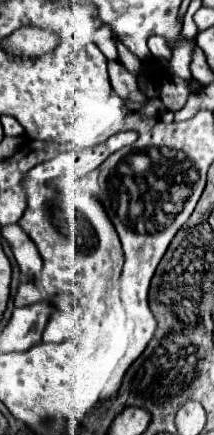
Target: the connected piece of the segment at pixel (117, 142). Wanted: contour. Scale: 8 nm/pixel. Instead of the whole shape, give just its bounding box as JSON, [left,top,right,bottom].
[112,131,138,153]

